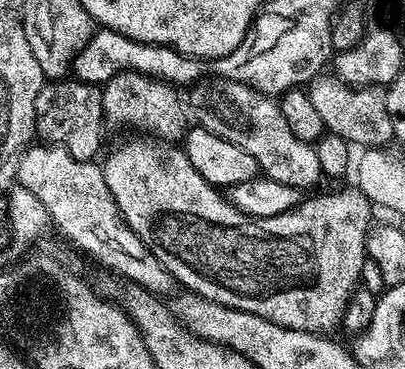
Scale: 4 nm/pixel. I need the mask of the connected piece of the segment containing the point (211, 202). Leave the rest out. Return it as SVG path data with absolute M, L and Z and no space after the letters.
M154 139L138 140L142 141L136 141L124 146L123 149L112 154L107 161L103 160L101 162L104 183L108 183L108 189L112 191L112 197L116 199L118 209L122 213L122 218L128 223L128 227L132 227L132 231L144 242L148 247L148 251L152 251L152 255L156 255L156 259L160 259L160 263L164 263L164 267L174 276L175 282L181 288L182 285L186 288L183 290L209 301L227 305L233 309L248 311L252 315L260 315L260 319L268 319L280 327L288 327L296 331L308 331L309 333L326 335L331 332L329 329L337 330L341 326L342 316L348 307L348 301L351 295L354 294L356 286L361 282L361 268L367 259L366 234L372 228L372 220L370 221L372 206L370 200L357 187L342 189L339 193L322 193L319 197L308 198L307 201L306 198L299 200L294 208L284 211L280 215L246 217L239 213L238 209L231 205L223 194L221 197L218 194L221 192L215 186L207 183L204 175L200 175L200 171L196 171L196 167L192 167L192 163L188 163L188 155L185 148L179 147L174 143L159 143Z

